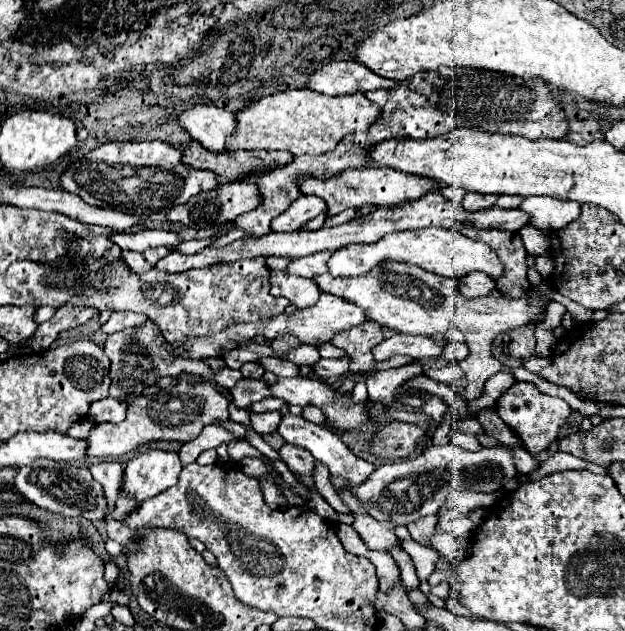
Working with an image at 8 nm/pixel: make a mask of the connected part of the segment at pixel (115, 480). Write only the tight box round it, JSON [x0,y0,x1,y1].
[89,462,123,514]

